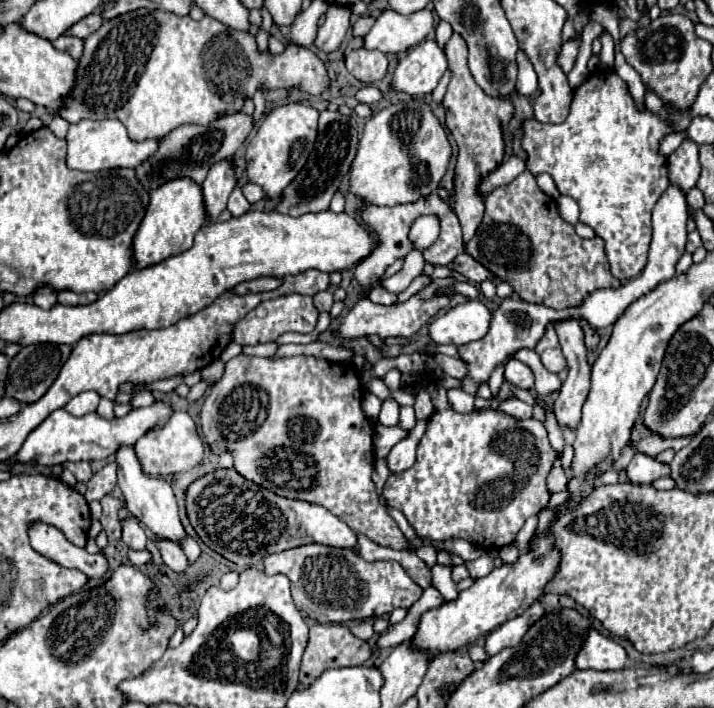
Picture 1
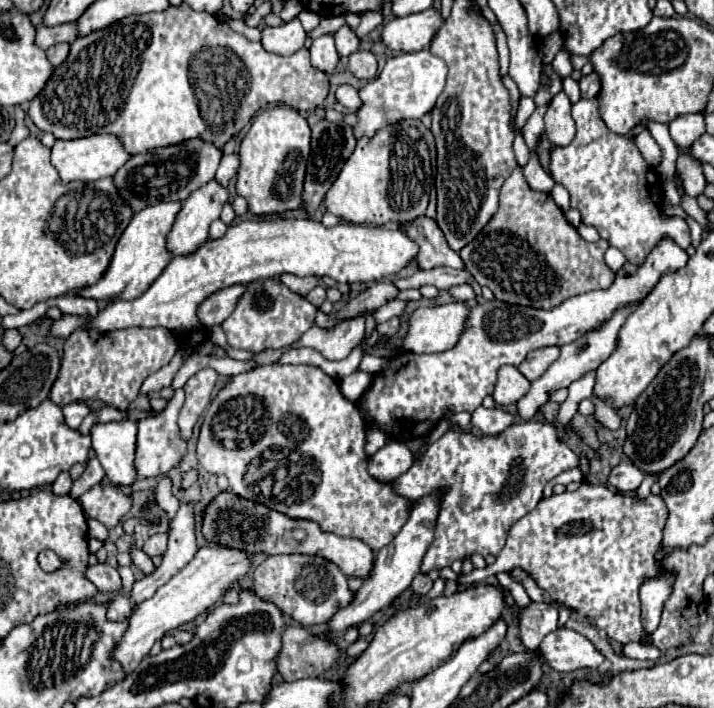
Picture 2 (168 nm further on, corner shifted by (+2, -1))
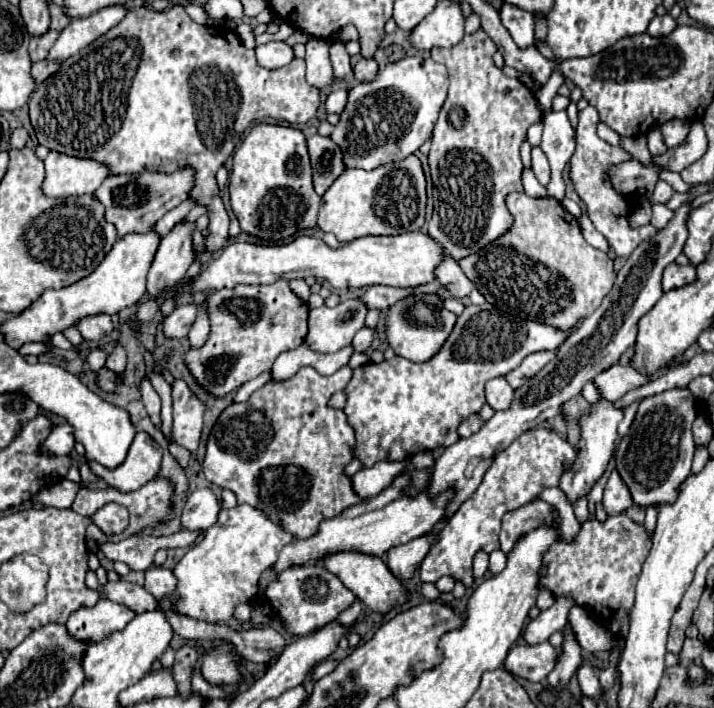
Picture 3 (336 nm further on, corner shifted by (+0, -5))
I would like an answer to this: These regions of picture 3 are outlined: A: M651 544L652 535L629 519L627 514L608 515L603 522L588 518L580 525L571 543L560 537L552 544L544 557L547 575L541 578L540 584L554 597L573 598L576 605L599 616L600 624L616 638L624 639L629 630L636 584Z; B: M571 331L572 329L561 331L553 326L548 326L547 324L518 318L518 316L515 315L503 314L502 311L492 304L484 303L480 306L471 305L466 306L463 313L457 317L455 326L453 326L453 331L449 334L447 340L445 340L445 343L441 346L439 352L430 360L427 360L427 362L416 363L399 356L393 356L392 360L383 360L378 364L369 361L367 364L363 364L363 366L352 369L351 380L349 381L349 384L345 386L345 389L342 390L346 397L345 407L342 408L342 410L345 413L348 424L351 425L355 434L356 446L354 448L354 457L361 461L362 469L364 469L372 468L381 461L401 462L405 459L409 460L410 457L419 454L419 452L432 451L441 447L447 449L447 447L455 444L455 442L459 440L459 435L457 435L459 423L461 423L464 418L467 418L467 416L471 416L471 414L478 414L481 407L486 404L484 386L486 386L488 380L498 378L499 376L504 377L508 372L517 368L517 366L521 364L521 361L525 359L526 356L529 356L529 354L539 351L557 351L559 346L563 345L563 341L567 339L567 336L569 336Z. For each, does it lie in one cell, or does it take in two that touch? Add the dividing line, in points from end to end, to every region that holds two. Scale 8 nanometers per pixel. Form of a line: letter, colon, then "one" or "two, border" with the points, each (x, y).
A: one
B: one

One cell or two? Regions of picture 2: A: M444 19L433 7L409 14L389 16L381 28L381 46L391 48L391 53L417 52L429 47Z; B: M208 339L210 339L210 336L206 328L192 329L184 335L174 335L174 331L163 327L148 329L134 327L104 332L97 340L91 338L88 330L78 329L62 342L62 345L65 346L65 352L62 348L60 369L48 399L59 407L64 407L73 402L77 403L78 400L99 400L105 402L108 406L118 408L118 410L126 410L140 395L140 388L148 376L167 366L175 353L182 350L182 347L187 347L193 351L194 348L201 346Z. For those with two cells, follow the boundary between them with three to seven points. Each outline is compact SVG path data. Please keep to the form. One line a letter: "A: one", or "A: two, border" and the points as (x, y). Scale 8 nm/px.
A: one
B: one

